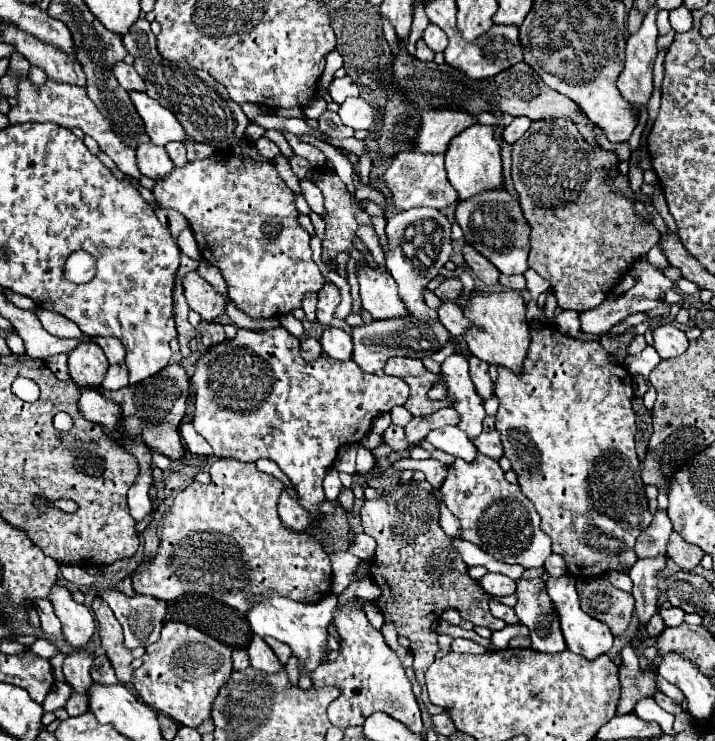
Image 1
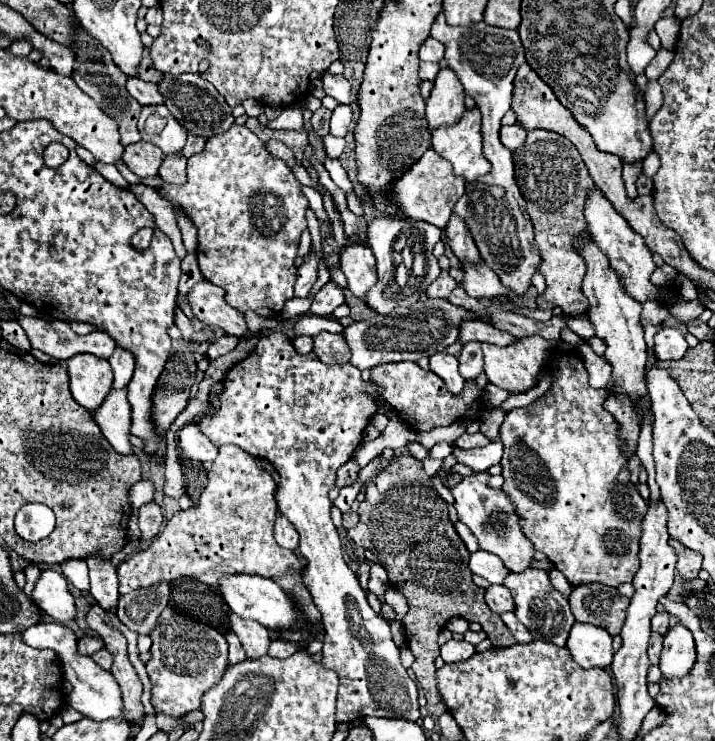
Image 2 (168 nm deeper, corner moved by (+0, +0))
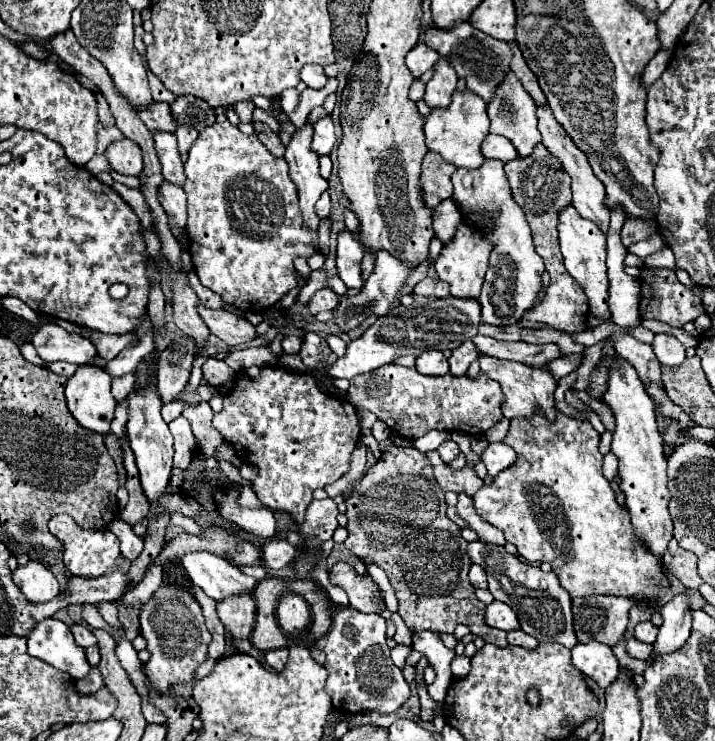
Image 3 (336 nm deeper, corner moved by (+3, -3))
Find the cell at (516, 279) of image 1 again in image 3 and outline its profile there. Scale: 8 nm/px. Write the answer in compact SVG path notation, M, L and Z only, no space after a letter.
M462 221L462 225L458 227L458 233L452 239L452 243L444 245L440 257L434 261L436 273L442 281L446 281L450 285L450 295L452 297L462 297L462 299L478 299L480 297L480 289L482 289L482 283L484 283L484 273L488 269L490 251L492 251L492 243L476 227L472 227L472 223Z

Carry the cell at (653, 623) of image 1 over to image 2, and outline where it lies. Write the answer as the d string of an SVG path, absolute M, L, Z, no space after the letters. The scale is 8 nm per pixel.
M653 632L653 634L651 634L651 640L649 640L649 660L651 660L651 664L657 664L657 662L659 662L659 654L661 654L661 640L663 640L663 636L661 636L661 634L657 634L657 632Z

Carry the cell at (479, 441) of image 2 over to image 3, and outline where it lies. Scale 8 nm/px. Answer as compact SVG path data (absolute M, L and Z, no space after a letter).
M444 441L444 443L438 447L438 453L440 453L440 457L442 457L444 463L450 463L450 461L454 461L454 459L460 455L460 447L458 447L458 443L454 443L454 441Z

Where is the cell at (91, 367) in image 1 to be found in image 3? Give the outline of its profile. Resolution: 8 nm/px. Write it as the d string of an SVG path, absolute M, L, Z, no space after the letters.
M80 365L66 383L66 401L74 419L82 427L102 435L110 433L110 421L114 419L114 409L116 409L116 401L110 393L110 385L112 385L112 377L108 375L106 369L98 365Z

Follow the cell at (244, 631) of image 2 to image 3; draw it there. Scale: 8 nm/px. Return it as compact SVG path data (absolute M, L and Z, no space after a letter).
M224 599L218 603L218 617L232 639L250 639L256 625L254 599Z

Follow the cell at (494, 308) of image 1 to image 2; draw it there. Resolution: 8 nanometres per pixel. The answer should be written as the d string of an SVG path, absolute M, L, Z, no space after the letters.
M529 336L529 338L521 338L515 344L507 346L507 348L499 348L493 344L481 344L483 346L483 370L489 378L489 382L493 382L495 386L511 392L511 394L521 394L531 390L537 384L537 378L541 374L541 370L545 368L549 354L553 350L553 344L539 338L539 336Z

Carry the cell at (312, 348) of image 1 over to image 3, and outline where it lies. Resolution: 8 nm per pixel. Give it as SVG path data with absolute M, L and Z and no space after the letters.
M286 335L286 337L282 339L282 349L284 349L284 353L298 353L300 347L302 347L302 339L296 337L296 335Z

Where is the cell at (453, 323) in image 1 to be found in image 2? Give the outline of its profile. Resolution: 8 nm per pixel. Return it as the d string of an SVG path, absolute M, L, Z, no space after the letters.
M469 320L461 326L461 332L459 332L459 340L465 344L465 342L471 342L471 340L477 340L477 342L487 342L487 344L495 344L495 346L509 346L513 344L517 338L513 338L511 334L507 332L501 332L481 320Z

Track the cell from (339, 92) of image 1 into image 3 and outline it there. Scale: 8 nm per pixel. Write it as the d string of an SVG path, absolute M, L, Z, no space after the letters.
M308 65L308 67L304 67L304 71L300 71L300 77L302 77L302 81L308 85L308 87L312 87L312 89L322 89L324 85L326 85L326 75L324 75L324 71L322 71L322 67L316 67L316 65Z

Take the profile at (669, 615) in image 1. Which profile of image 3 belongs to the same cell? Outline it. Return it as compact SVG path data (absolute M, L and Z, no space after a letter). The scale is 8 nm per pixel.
M642 621L642 623L636 625L634 637L636 637L638 641L654 643L654 641L656 641L656 635L658 635L658 627L656 627L652 621Z

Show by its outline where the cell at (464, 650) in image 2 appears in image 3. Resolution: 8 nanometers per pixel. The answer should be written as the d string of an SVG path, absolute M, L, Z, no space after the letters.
M456 655L454 661L452 661L452 673L454 677L462 677L470 671L470 657L466 655Z

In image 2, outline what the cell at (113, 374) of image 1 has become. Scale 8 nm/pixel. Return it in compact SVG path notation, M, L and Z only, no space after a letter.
M115 348L113 356L109 358L109 364L115 372L115 382L113 388L125 388L133 376L133 368L135 368L135 360L131 356L131 352L127 352L125 348Z

